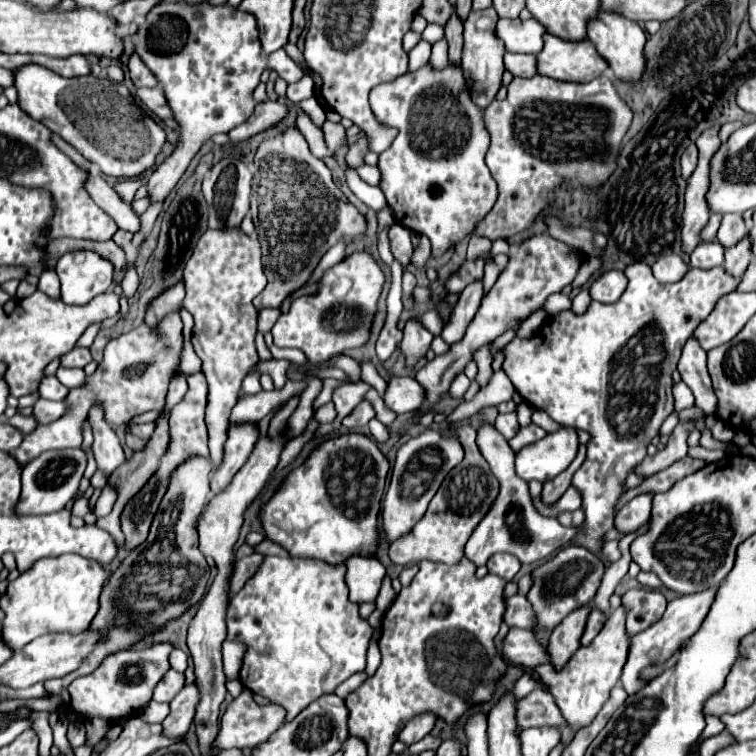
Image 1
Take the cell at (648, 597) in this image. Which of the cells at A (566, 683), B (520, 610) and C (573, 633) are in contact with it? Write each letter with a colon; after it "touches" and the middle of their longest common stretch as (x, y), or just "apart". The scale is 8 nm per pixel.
A: touches (625, 619)
B: apart
C: apart

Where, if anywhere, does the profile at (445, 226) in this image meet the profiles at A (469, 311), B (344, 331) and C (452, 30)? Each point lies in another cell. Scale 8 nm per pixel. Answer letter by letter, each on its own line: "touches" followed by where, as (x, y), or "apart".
A: apart
B: apart
C: touches (453, 66)

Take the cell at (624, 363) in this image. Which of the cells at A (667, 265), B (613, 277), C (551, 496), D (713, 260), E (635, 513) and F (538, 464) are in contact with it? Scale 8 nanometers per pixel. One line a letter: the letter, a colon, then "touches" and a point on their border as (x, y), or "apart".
A: touches (666, 283)
B: touches (619, 296)
C: touches (580, 467)
D: touches (705, 268)
E: touches (613, 518)
F: touches (571, 426)

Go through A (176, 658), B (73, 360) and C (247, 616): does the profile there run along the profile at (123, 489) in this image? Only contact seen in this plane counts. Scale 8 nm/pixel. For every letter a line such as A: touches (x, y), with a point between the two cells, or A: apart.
A: apart
B: apart
C: apart

